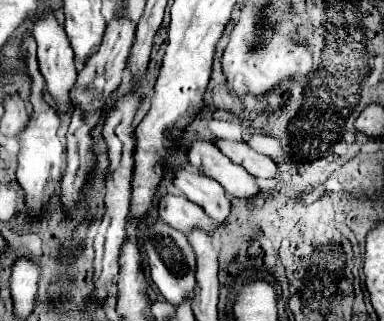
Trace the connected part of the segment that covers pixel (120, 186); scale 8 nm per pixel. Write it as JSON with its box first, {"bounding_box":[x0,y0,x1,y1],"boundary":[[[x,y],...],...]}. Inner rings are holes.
{"bounding_box":[94,95,140,299],"boundary":[[[126,95],[122,99],[116,101],[114,109],[108,113],[104,129],[102,129],[102,137],[108,145],[108,159],[110,159],[110,167],[108,167],[108,177],[106,177],[106,193],[104,193],[104,201],[106,201],[106,213],[104,219],[96,231],[94,237],[94,251],[96,251],[96,259],[94,259],[94,297],[96,299],[104,299],[106,297],[106,281],[116,279],[118,275],[118,255],[120,255],[120,247],[124,243],[124,227],[126,227],[126,217],[128,217],[128,205],[130,205],[130,181],[132,181],[132,169],[134,169],[134,133],[132,133],[132,121],[134,115],[140,107],[140,95]]]}

